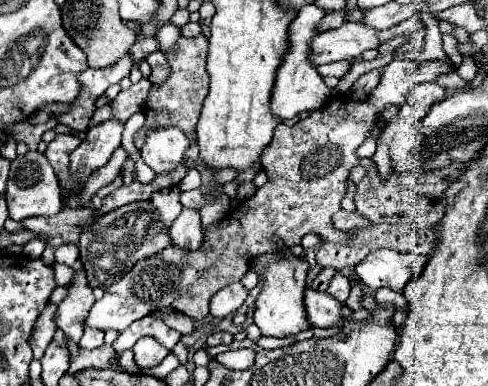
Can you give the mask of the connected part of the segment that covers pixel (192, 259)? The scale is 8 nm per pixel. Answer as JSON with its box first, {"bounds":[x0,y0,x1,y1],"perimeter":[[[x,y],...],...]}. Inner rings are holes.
{"bounds":[85,57,457,331],"perimeter":[[[449,57],[425,63],[395,59],[381,71],[381,83],[365,101],[353,101],[347,95],[339,95],[293,127],[279,123],[273,141],[261,155],[261,167],[269,175],[269,181],[223,221],[209,225],[199,249],[191,251],[169,245],[161,253],[137,261],[119,283],[111,285],[111,289],[93,303],[85,325],[101,331],[125,331],[133,321],[165,307],[171,307],[193,321],[203,321],[209,315],[209,299],[221,287],[241,281],[249,271],[251,261],[263,253],[271,253],[277,239],[287,247],[299,245],[307,233],[319,233],[325,243],[345,241],[349,235],[337,231],[331,217],[341,209],[349,169],[359,163],[359,157],[355,155],[357,147],[365,141],[371,129],[377,127],[377,119],[387,105],[403,105],[415,85],[435,81],[453,71],[457,71],[457,65]]]}

